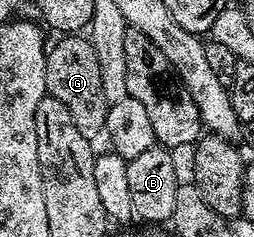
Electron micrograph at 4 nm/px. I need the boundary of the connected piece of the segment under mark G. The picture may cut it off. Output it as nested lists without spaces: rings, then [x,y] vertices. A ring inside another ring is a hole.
[[[62,36],[55,46],[49,47],[46,56],[46,92],[49,97],[60,100],[72,116],[72,124],[80,136],[94,140],[106,129],[108,103],[104,96],[104,84],[100,84],[100,60],[92,48],[89,37]]]

